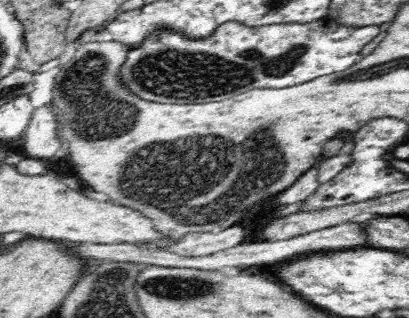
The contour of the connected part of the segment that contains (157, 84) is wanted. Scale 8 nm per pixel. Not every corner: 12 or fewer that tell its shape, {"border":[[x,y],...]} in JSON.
{"border":[[380,27],[158,30],[120,66],[141,100],[221,102],[340,74]]}

